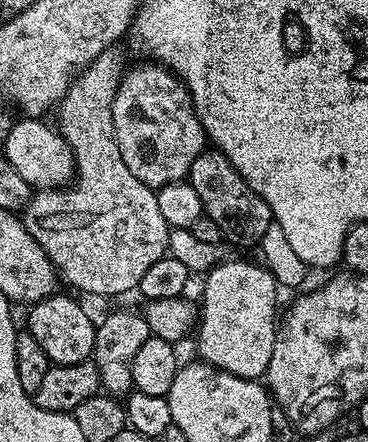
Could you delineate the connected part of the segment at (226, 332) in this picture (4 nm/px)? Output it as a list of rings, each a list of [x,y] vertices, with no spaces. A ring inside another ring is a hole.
[[[228,260],[221,261],[204,277],[203,302],[199,304],[198,323],[195,330],[200,354],[198,357],[204,363],[213,364],[225,372],[257,380],[268,373],[271,362],[278,326],[275,312],[279,285],[269,269],[260,263],[257,265],[245,260]]]

